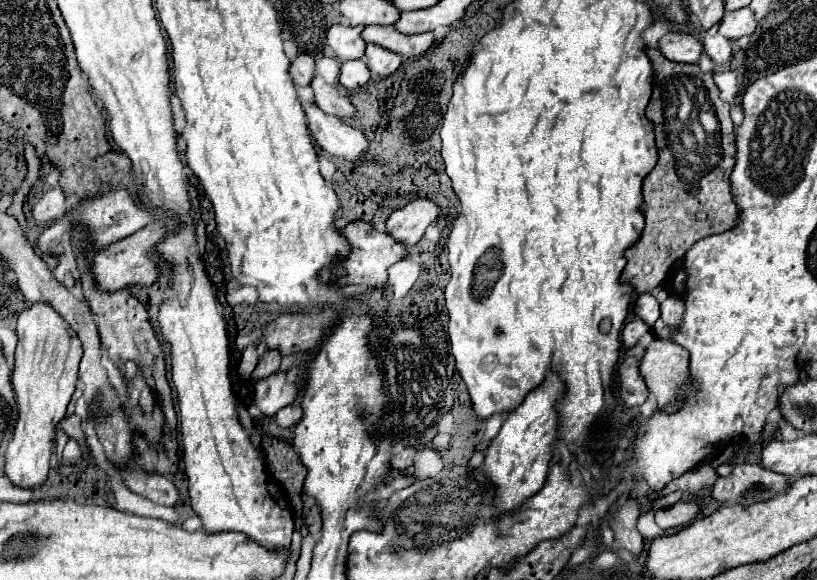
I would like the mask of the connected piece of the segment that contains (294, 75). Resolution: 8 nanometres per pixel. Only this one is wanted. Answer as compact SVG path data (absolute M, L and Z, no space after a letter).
M306 52L296 54L296 58L290 64L290 78L294 80L294 84L308 86L312 76L314 76L314 58Z

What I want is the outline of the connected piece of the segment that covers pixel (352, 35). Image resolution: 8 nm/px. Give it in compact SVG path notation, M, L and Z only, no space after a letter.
M334 24L330 26L326 34L326 44L334 50L334 56L340 62L346 60L358 60L364 56L366 42L360 38L364 26L346 26L346 24Z

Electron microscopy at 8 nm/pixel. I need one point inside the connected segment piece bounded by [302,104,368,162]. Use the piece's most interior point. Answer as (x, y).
(332, 134)

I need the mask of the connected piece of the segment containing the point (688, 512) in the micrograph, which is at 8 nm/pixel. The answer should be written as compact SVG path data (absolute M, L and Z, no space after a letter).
M690 500L690 502L676 502L670 508L664 510L656 510L656 524L662 530L670 530L670 528L682 528L686 524L692 522L692 518L696 518L700 506Z

